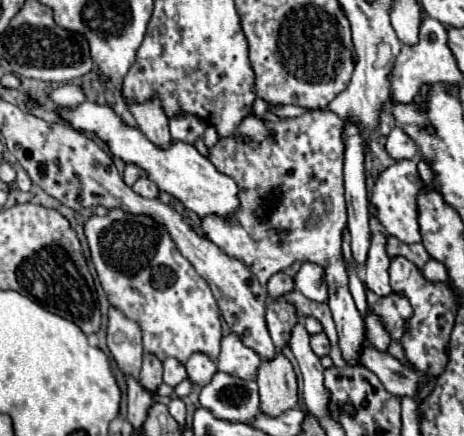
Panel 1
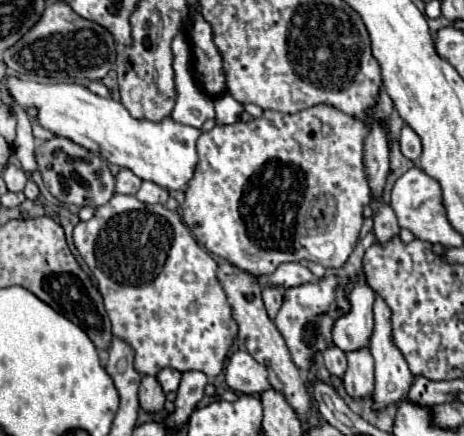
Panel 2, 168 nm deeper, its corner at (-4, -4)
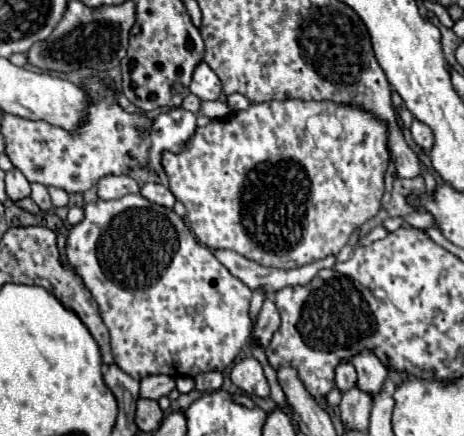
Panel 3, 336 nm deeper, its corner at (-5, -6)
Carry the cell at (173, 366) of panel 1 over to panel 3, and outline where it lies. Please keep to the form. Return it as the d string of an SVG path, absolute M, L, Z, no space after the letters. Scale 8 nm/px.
M147 376L141 380L141 398L153 398L159 400L161 396L167 396L175 388L173 376Z

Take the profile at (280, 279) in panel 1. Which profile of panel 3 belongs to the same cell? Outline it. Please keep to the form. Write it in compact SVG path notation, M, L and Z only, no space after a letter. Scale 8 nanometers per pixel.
M265 298L263 308L259 312L259 318L257 318L257 324L253 328L253 336L263 346L267 346L277 328L279 328L279 310L275 308L275 302L271 298Z

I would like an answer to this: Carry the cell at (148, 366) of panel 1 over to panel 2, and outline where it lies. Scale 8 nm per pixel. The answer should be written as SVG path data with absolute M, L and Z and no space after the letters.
M142 376L140 384L140 408L144 412L160 412L166 402L164 390L158 386L158 380L154 376Z

